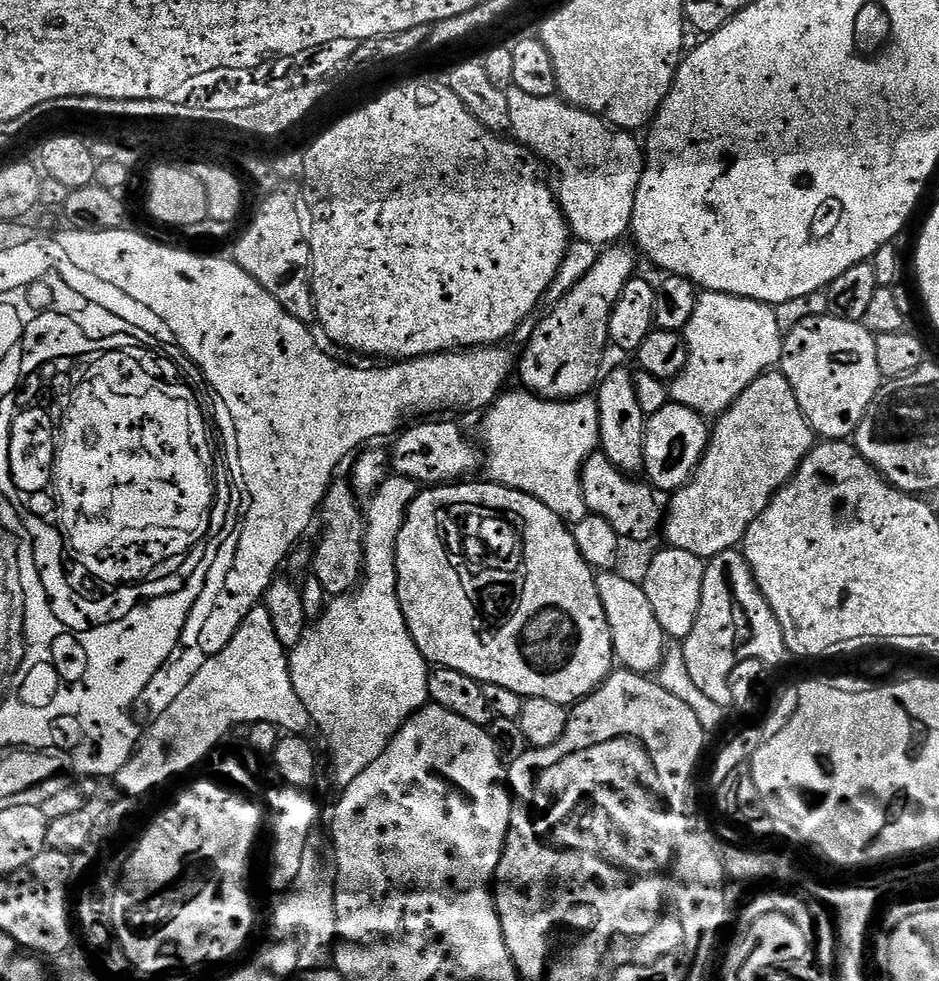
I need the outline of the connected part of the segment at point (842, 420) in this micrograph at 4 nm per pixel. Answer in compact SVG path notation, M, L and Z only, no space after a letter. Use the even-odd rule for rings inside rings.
M831 314L806 318L806 322L798 322L798 326L794 326L794 330L785 335L778 368L790 382L798 398L798 406L817 437L824 440L848 440L855 437L858 426L870 402L874 402L882 383L878 357L874 354L875 341L875 335L866 331L861 321L843 320Z

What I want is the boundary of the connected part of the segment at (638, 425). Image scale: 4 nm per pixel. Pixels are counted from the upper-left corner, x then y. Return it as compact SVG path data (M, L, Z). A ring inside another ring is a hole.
M616 368L599 381L594 392L600 419L600 447L614 466L629 474L636 474L644 466L644 426L646 417L642 414L642 406L638 406L636 393L636 377L633 369Z

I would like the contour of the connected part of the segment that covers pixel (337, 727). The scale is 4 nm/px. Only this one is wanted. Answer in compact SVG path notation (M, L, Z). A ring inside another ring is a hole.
M389 475L379 486L376 491L371 493L372 500L366 504L366 523L364 525L364 570L362 579L355 588L346 596L338 596L327 601L326 607L320 616L315 617L309 623L308 629L304 632L302 642L298 642L298 646L291 649L290 663L292 670L292 685L301 699L302 705L309 711L311 723L324 735L324 740L328 743L328 752L332 755L332 776L337 780L340 786L354 782L354 778L358 778L358 774L362 774L362 770L366 770L366 766L370 766L370 762L374 762L374 758L378 758L378 754L382 754L386 750L386 746L390 746L390 742L398 734L398 730L408 721L409 718L419 712L421 708L429 703L428 698L428 674L430 665L424 659L424 655L418 650L418 646L414 642L414 638L410 634L410 630L404 621L402 614L402 606L396 597L396 543L398 542L398 534L404 525L404 519L408 513L408 507L412 505L412 500L422 491L421 485L416 481L398 476Z

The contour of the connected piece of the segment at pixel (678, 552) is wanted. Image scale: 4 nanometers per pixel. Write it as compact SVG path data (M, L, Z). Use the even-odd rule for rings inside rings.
M664 546L664 549L653 558L644 572L642 587L646 598L650 598L650 610L658 618L665 637L683 642L694 630L694 618L698 618L698 606L702 602L702 578L705 561L699 556L690 554L690 550Z

